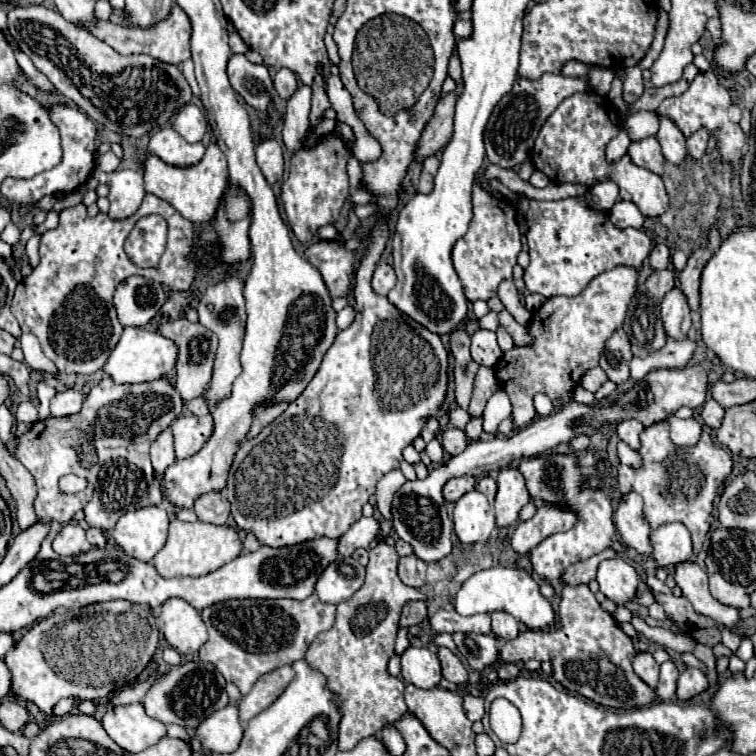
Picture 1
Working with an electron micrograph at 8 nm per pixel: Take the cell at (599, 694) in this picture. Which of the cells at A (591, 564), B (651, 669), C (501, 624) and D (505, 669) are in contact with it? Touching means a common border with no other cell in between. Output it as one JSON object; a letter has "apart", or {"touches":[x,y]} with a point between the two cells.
{"A":{"touches":[576,585]},"B":{"touches":[638,675]},"C":{"touches":[512,638]},"D":{"touches":[510,662]}}

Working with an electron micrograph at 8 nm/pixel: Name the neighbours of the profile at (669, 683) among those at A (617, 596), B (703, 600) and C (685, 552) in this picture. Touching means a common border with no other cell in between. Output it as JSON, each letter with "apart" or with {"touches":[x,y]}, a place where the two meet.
{"A":"apart","B":"apart","C":"apart"}

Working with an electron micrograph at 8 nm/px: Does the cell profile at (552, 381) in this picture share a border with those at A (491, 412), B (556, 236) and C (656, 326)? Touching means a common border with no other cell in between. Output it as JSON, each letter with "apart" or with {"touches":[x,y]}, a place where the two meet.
{"A":{"touches":[508,397]},"B":{"touches":[592,279]},"C":{"touches":[629,303]}}

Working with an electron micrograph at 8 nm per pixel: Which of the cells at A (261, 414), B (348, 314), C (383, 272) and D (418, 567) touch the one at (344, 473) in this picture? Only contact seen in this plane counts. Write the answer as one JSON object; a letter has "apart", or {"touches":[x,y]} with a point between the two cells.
{"A":{"touches":[268,424]},"B":{"touches":[354,317]},"C":{"touches":[371,282]},"D":"apart"}

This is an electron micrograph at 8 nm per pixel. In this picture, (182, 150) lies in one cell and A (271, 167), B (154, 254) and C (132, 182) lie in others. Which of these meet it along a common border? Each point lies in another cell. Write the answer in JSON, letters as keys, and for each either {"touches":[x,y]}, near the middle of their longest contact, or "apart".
{"A":"apart","B":"apart","C":"apart"}

